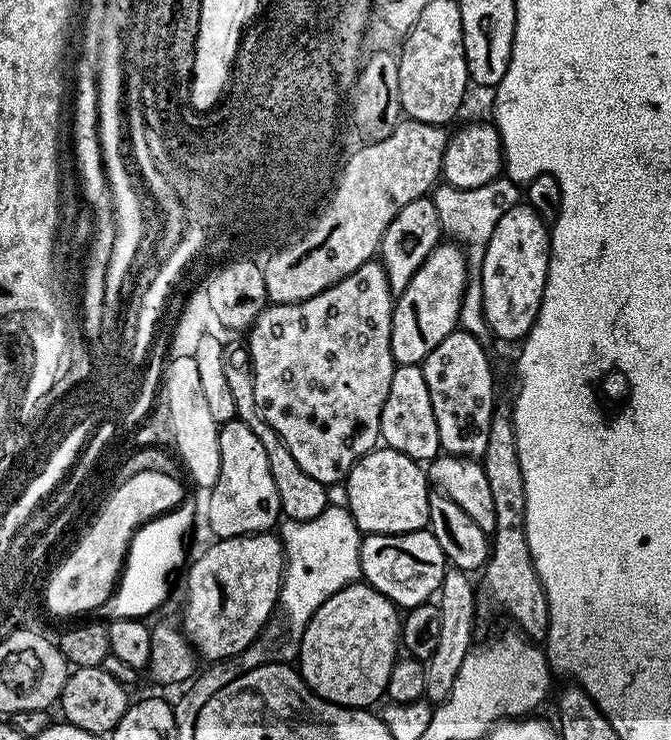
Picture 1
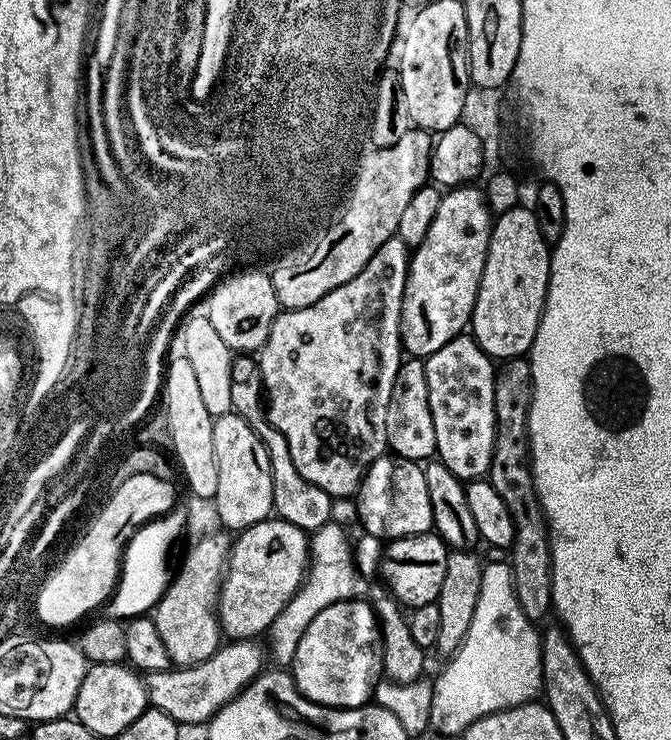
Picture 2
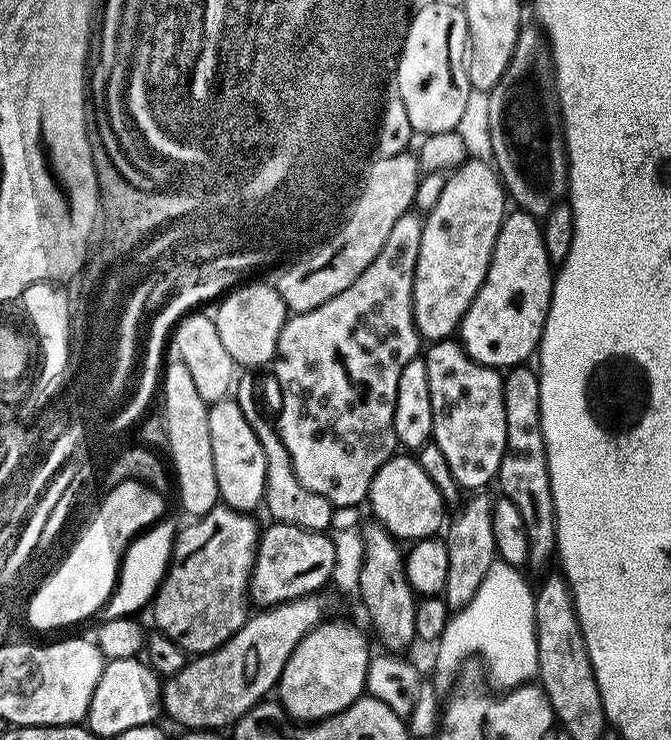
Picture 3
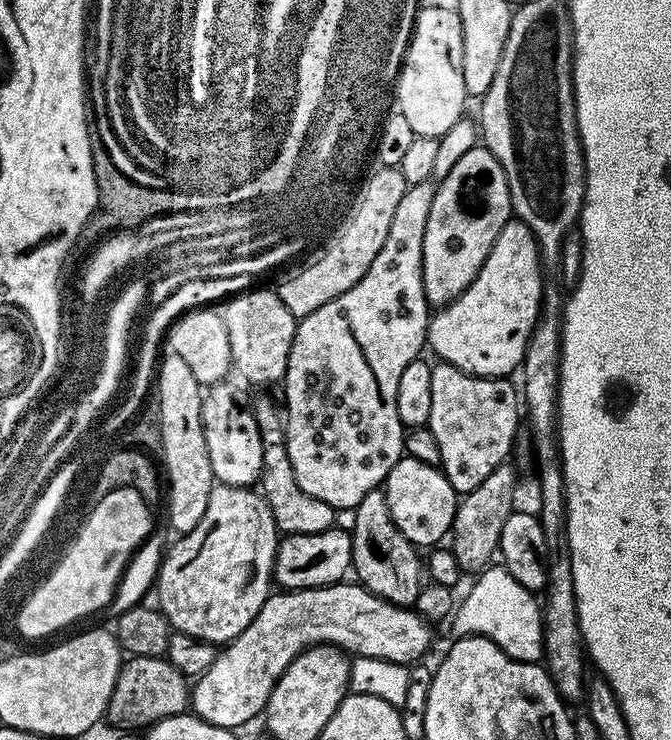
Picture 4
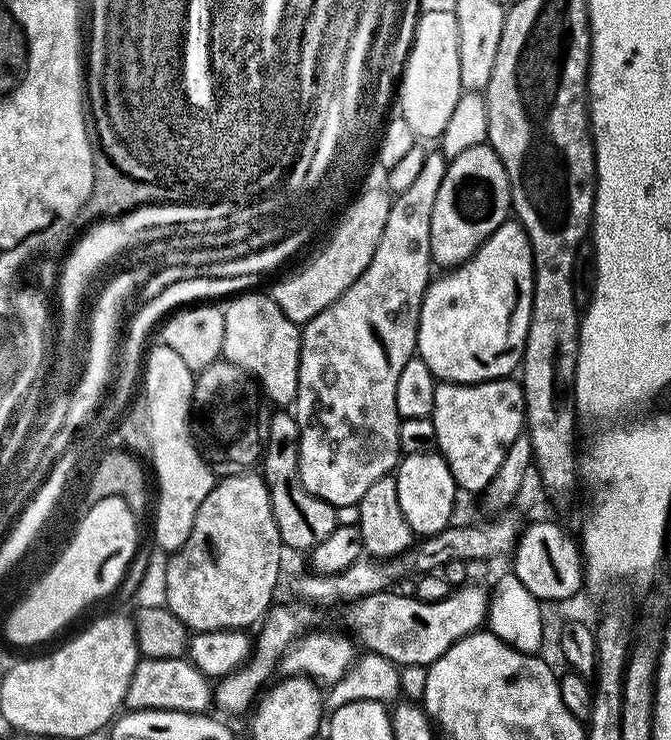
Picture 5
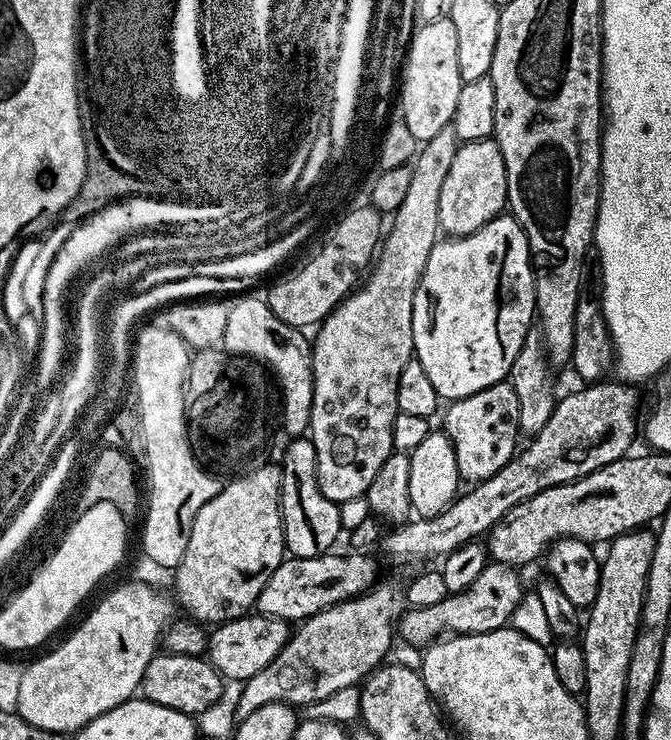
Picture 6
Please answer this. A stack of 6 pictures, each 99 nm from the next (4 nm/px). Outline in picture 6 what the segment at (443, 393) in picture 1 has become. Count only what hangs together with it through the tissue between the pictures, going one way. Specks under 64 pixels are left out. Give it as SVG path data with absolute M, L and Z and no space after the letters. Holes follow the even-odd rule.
M501 382L486 390L478 390L478 394L453 400L443 412L442 431L447 434L454 446L454 458L458 458L461 481L479 482L490 478L498 474L498 470L502 470L516 455L516 436L521 435L520 415L518 394L514 394L511 383Z

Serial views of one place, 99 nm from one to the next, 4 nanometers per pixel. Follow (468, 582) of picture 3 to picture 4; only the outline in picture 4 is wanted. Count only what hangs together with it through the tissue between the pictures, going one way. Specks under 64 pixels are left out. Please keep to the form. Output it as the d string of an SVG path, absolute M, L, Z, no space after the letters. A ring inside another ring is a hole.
M511 463L499 464L494 474L489 474L477 488L459 497L450 533L450 549L456 556L457 566L465 573L481 573L493 563L497 555L502 538L502 525L514 511L515 504L512 503L516 500L515 470L517 471Z

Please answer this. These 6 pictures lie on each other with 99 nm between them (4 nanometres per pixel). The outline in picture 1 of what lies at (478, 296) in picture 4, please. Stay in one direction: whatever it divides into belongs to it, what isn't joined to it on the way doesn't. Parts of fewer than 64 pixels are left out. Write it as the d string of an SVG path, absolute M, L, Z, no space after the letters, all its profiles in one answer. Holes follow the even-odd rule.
M527 202L515 204L498 218L478 273L484 295L484 317L497 341L520 342L532 331L544 297L549 247L549 225Z

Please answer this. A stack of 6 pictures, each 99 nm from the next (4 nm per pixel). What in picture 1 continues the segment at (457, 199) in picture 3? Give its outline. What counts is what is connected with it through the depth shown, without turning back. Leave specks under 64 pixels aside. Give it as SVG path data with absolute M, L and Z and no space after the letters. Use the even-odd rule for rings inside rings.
M441 242L436 245L392 305L390 354L397 365L423 365L430 350L434 350L442 338L457 331L460 302L464 298L469 275L464 253L455 243Z

